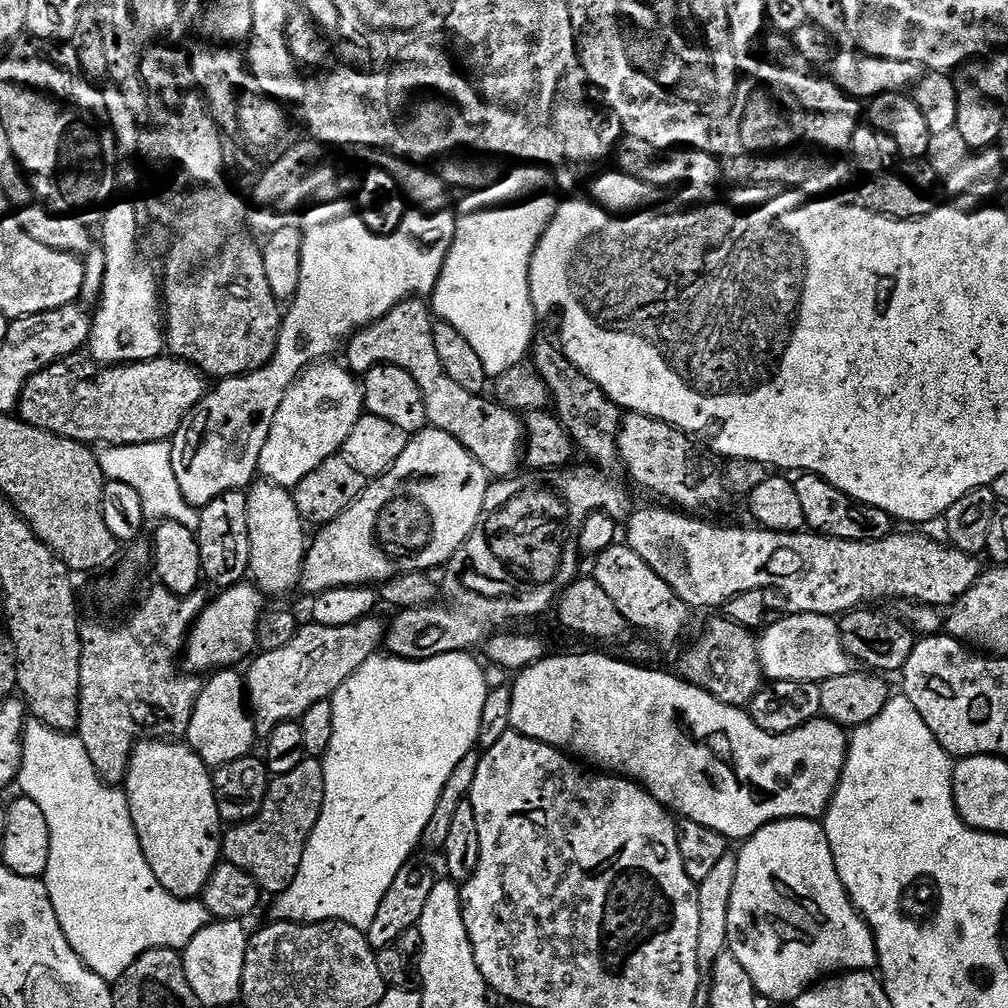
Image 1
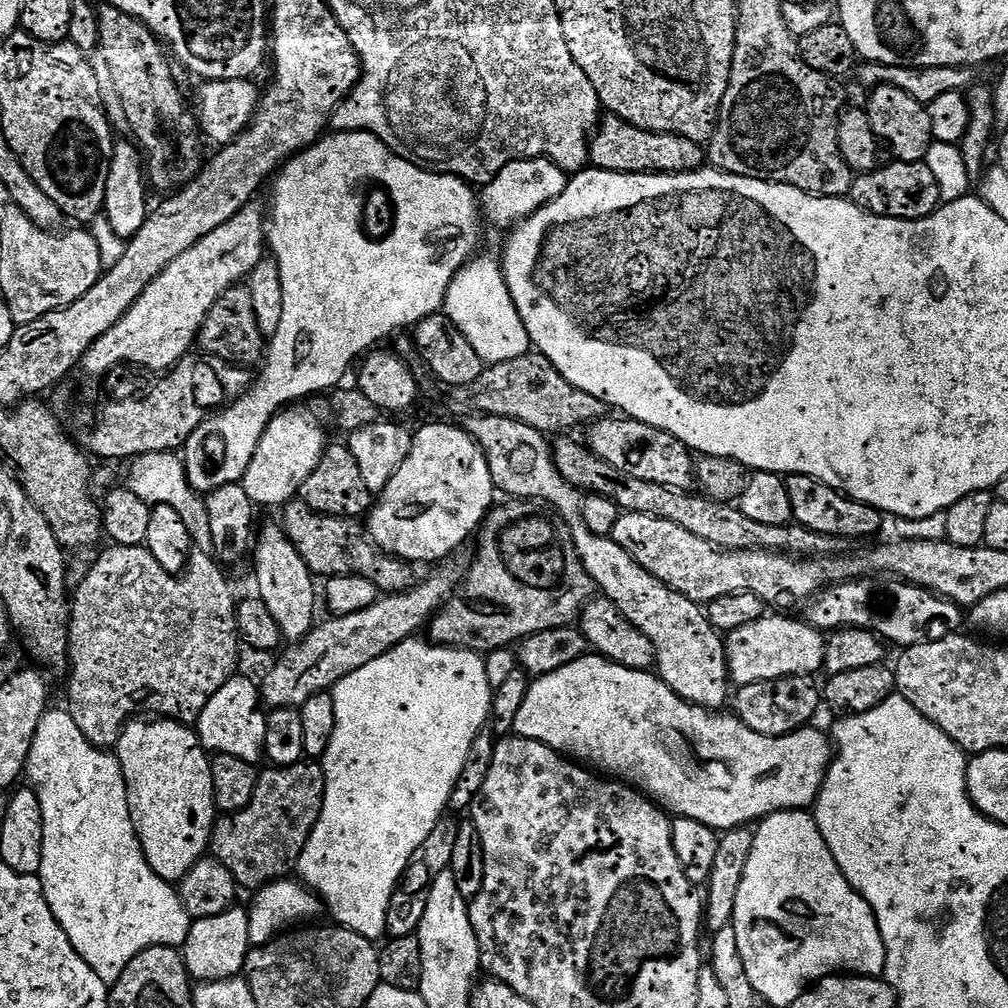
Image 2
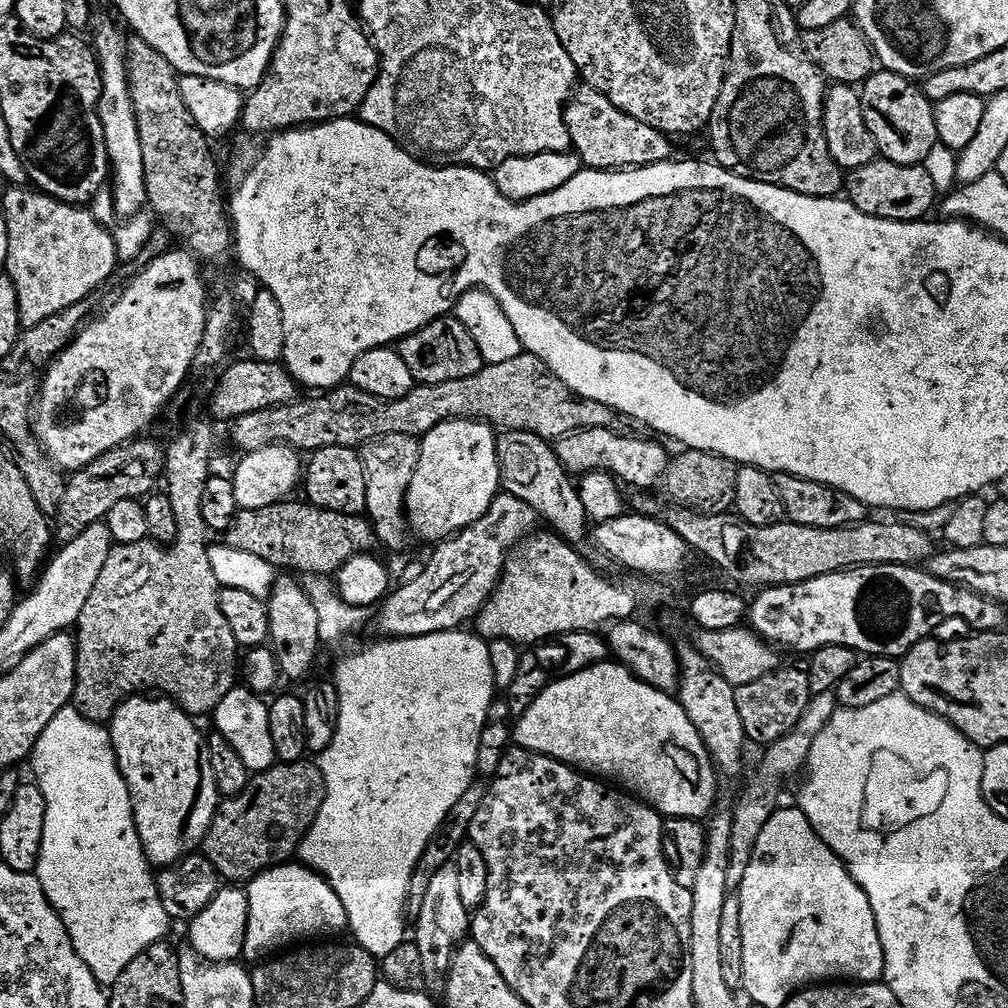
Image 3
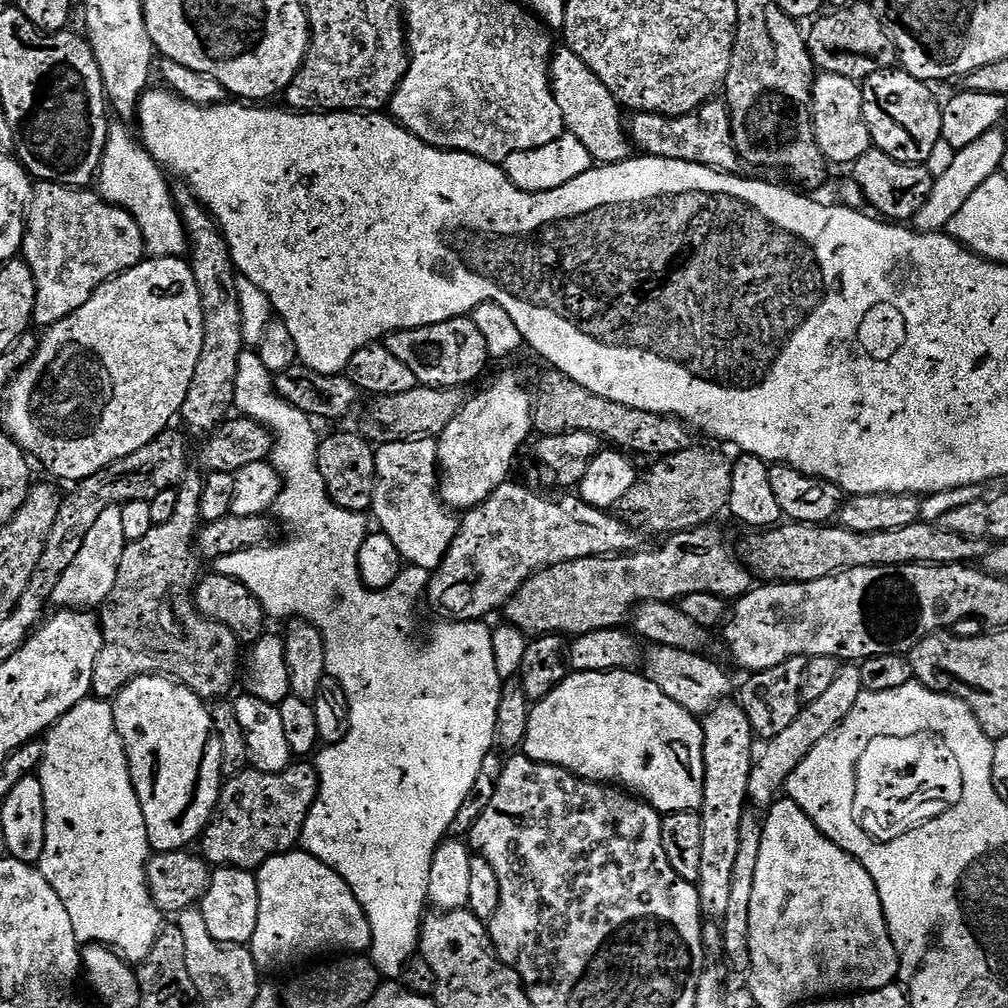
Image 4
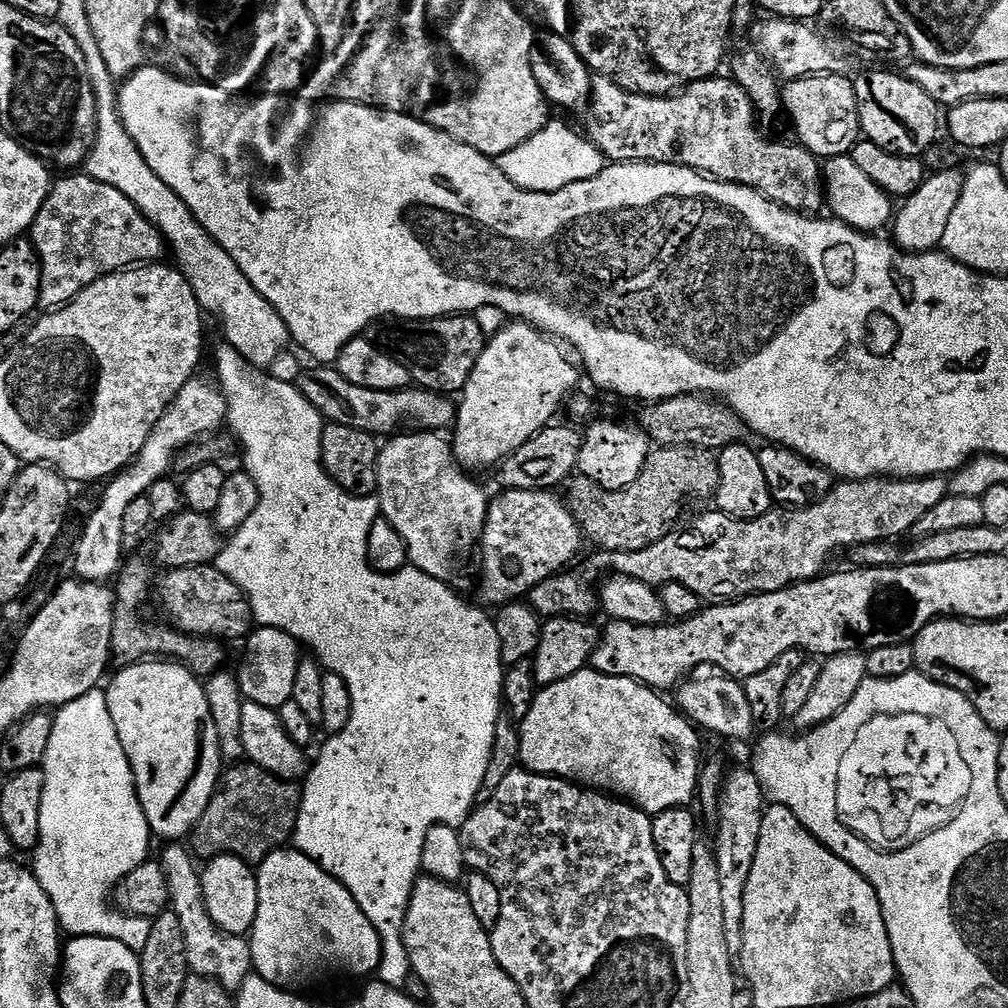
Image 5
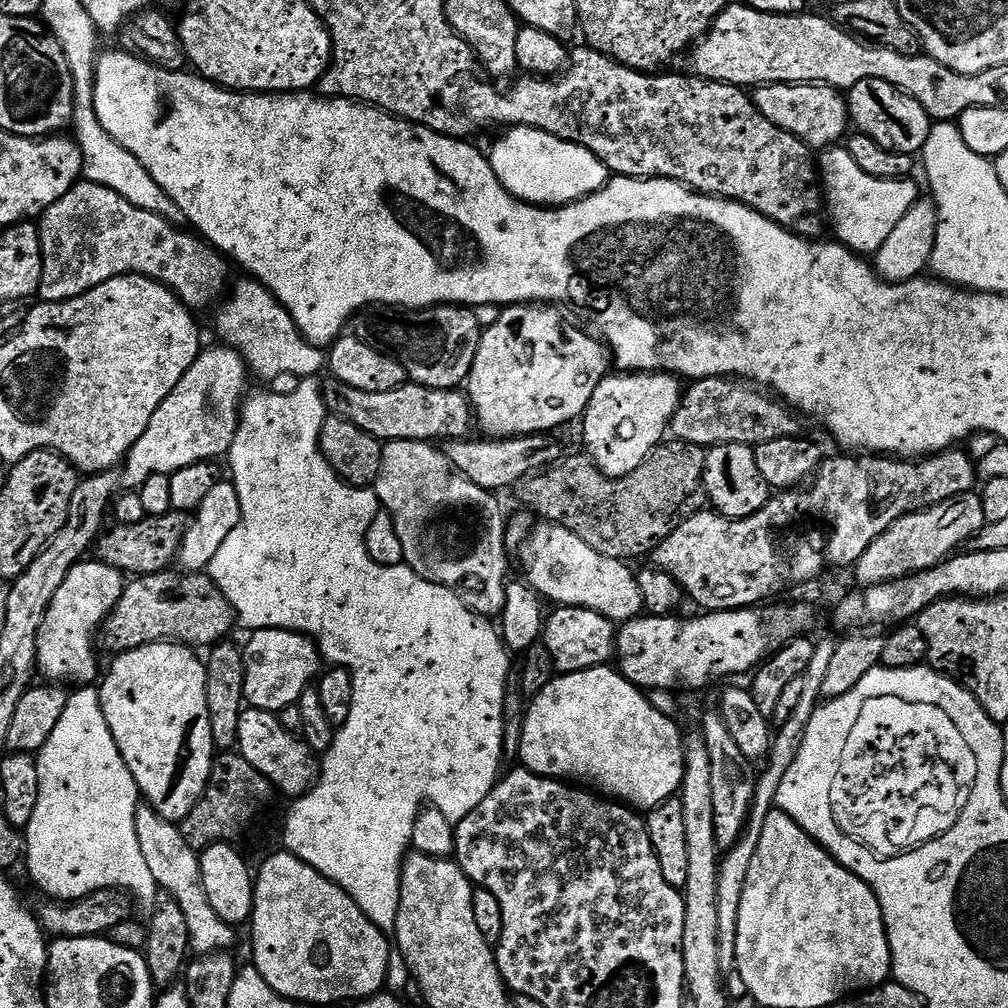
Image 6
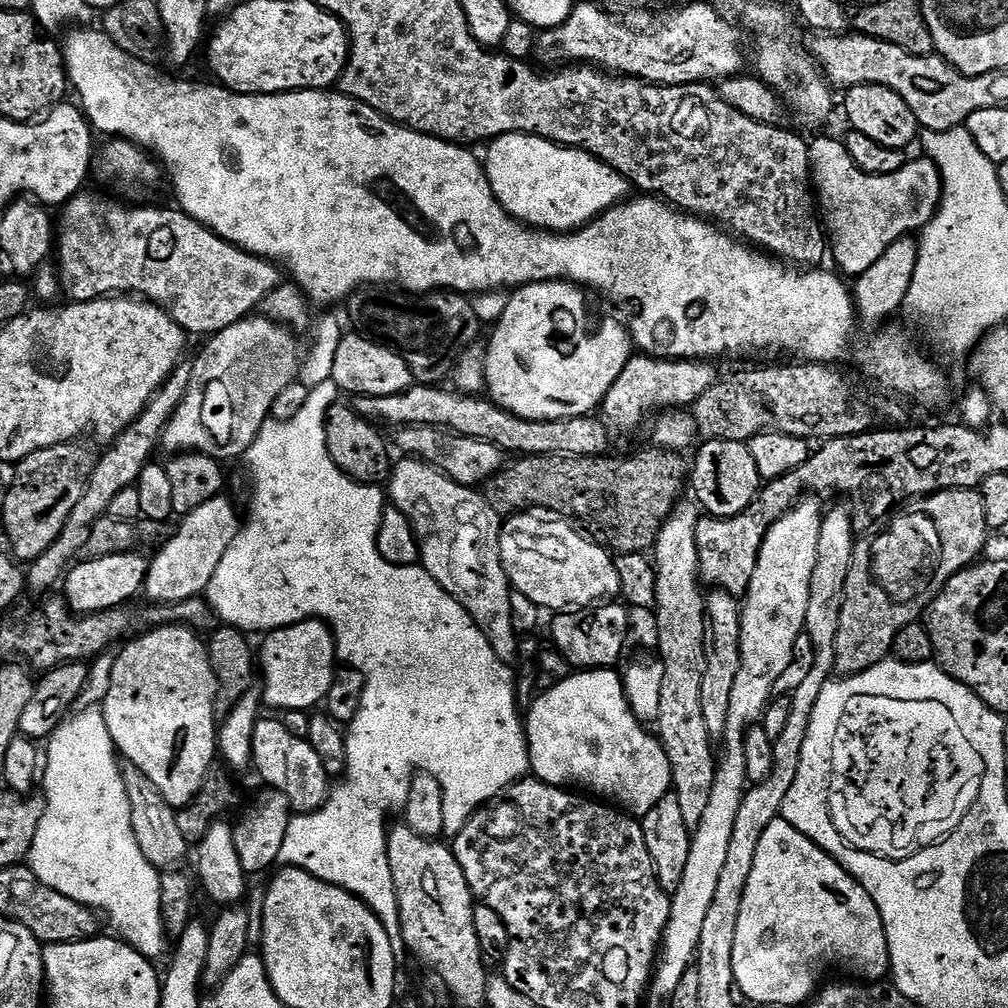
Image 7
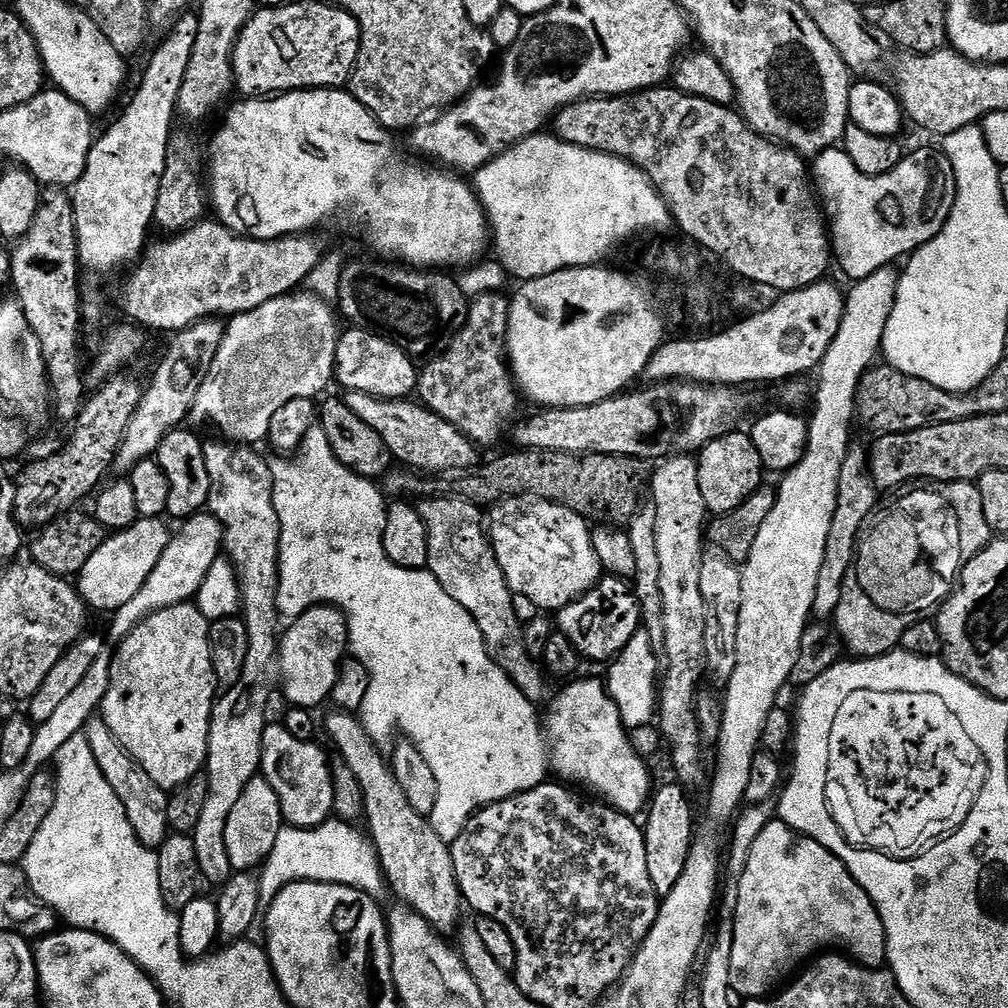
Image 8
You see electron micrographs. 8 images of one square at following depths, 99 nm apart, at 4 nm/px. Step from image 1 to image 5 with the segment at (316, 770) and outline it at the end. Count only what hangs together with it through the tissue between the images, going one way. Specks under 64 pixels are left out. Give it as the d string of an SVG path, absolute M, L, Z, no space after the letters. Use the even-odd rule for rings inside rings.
M251 762L225 767L220 774L210 806L198 818L190 833L190 848L201 861L216 856L237 856L258 866L274 851L293 839L300 813L302 788L291 780L279 780Z

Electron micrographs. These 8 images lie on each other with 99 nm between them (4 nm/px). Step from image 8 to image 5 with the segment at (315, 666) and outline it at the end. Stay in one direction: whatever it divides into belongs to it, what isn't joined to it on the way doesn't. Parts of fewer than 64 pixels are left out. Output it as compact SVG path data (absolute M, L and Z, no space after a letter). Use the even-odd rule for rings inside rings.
M263 626L248 633L247 644L244 665L238 668L240 694L247 703L278 710L294 694L294 678L298 678L298 666L302 659L301 645L282 630Z

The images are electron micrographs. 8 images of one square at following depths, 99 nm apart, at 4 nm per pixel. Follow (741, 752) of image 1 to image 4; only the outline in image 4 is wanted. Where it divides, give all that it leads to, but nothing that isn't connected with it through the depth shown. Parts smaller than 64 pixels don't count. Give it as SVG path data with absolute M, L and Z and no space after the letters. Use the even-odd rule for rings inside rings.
M635 671L572 672L565 675L564 681L550 690L546 698L531 705L528 721L524 724L523 740L523 755L532 760L540 764L554 764L593 784L604 784L616 779L617 785L625 784L620 786L633 788L628 790L661 814L696 812L699 809L702 750L697 717L684 711L682 706L670 702L666 694L652 687L643 675Z

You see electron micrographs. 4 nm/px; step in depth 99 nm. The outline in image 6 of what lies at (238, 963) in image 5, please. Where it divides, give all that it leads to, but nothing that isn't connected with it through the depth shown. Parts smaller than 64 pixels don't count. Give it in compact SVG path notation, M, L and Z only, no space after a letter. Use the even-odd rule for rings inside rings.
M144 802L136 809L136 829L142 854L146 857L146 866L150 866L150 874L154 874L157 889L169 892L186 917L191 951L196 956L209 956L215 952L235 949L237 929L222 922L222 918L218 918L217 912L214 911L214 906L210 906L206 886L202 886L200 857L188 845L186 838L182 838L179 827L173 821L162 818L162 814L158 814Z

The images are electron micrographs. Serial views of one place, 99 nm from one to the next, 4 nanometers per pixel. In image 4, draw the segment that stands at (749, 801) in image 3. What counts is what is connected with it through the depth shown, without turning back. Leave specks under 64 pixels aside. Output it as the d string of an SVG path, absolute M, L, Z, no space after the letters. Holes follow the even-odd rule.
M844 666L837 671L836 676L826 686L820 698L814 698L814 702L803 705L800 712L782 730L782 734L771 737L764 749L759 749L755 757L752 769L748 775L748 797L749 801L757 804L761 810L767 809L781 795L782 789L787 785L790 774L814 750L814 746L822 738L826 738L844 720L846 714L854 706L854 702L860 697L860 683L858 682L858 667Z

